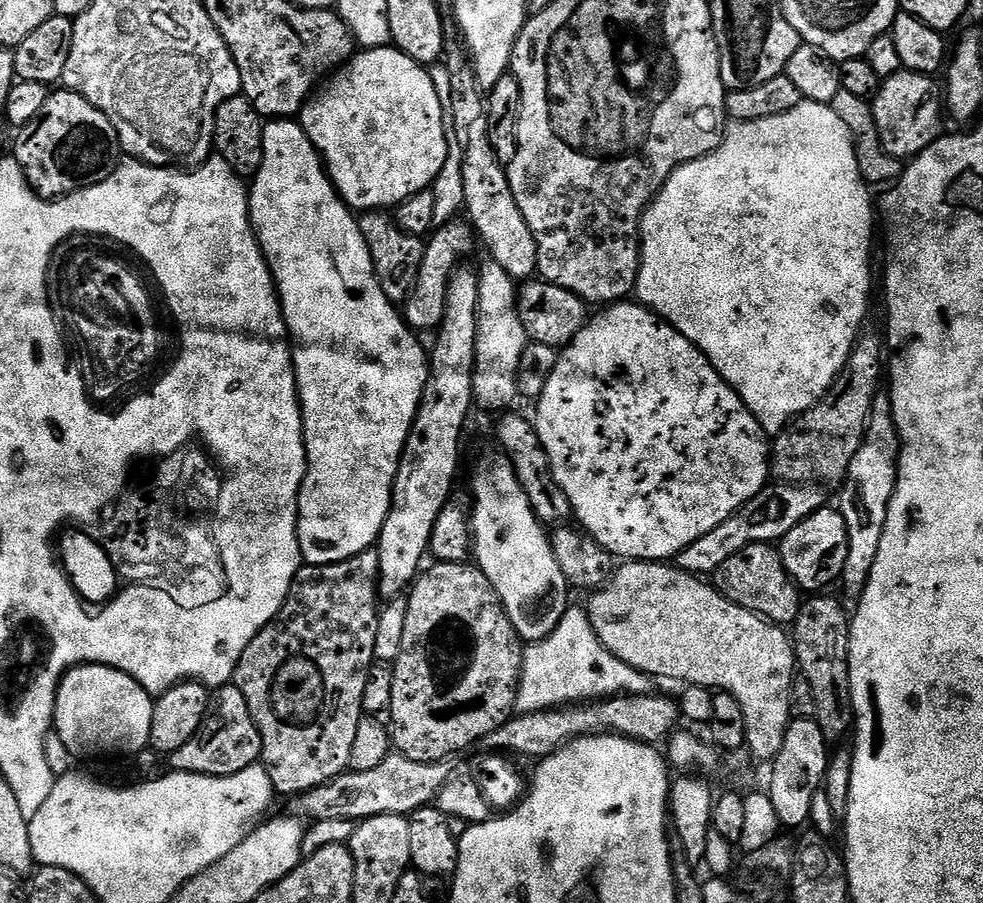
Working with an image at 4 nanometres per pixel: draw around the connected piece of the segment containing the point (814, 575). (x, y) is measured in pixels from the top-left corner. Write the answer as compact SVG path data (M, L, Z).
M825 506L810 518L798 522L790 534L786 534L778 542L778 551L782 558L782 566L786 566L786 574L796 583L804 594L820 594L833 583L839 581L842 570L846 566L846 550L848 535L846 534L846 518L842 518L839 507Z

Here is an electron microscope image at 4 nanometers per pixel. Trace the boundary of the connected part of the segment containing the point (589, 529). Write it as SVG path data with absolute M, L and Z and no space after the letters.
M617 302L597 312L600 313L589 319L567 348L559 349L554 372L546 381L546 390L542 390L540 399L534 404L536 433L548 455L552 477L566 494L572 516L580 519L579 527L587 535L621 561L668 562L686 550L690 542L698 542L702 534L710 534L710 530L722 526L726 518L734 515L743 504L750 502L750 498L754 498L754 494L766 487L770 480L770 444L760 423L754 414L750 414L738 393L721 378L718 370L714 370L702 350L698 350L698 346L691 344L681 332L674 330L674 326L639 302Z

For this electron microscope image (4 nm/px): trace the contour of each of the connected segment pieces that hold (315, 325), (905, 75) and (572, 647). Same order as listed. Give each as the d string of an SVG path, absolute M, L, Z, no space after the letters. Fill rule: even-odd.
M276 118L271 122L265 123L264 126L264 157L262 158L262 166L255 174L254 179L250 184L250 195L248 197L248 217L252 220L252 230L256 234L256 241L260 244L260 249L264 255L264 261L268 263L268 268L272 271L272 278L276 282L276 290L280 298L280 309L284 315L284 321L288 327L288 338L292 345L292 365L296 371L296 393L300 396L300 413L304 419L304 449L308 455L308 469L304 475L304 481L300 487L300 497L296 503L296 533L300 539L300 554L304 564L333 564L334 562L342 562L346 558L350 558L354 554L364 552L367 548L373 547L379 541L380 531L382 526L386 522L388 512L392 509L392 487L396 481L396 467L400 465L400 455L402 450L406 446L406 438L410 434L412 429L412 423L416 417L416 411L420 405L420 399L422 398L422 390L426 386L426 378L428 377L428 352L419 344L417 333L413 329L409 328L403 315L398 311L397 305L391 304L386 298L386 294L382 290L382 286L378 282L376 277L376 267L374 262L370 258L370 250L366 246L366 238L362 234L360 229L359 219L354 215L353 209L349 208L340 198L339 192L336 190L335 184L332 182L332 177L328 175L326 171L326 165L319 152L310 142L310 138L302 130L302 126L299 122L292 118Z
M901 70L887 77L880 85L880 92L871 101L874 122L884 151L904 162L926 150L941 135L942 92L936 89L937 81L921 72Z
M583 607L563 609L558 626L544 640L529 643L524 650L524 669L520 672L520 690L516 694L516 712L546 712L577 702L621 694L648 694L653 681L644 673L626 666L602 646Z

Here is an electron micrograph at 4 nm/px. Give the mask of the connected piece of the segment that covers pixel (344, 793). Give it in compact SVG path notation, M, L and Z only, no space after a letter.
M393 754L386 762L374 766L374 770L353 772L343 776L335 776L328 784L301 792L291 797L291 815L305 821L325 820L326 818L346 818L347 820L369 820L382 814L398 814L409 817L414 810L429 807L435 801L442 786L453 779L451 759L438 762L414 762L414 758L406 758Z

